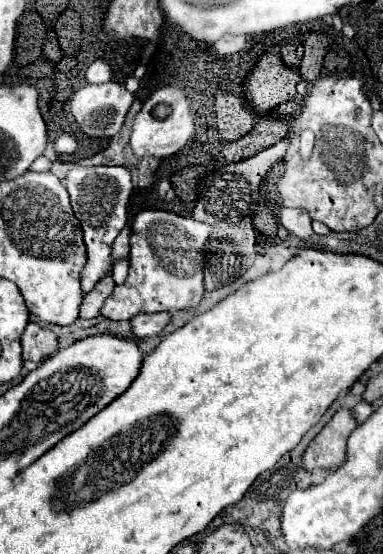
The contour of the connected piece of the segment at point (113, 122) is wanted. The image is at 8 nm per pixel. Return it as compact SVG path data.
M105 82L105 84L99 84L99 86L93 86L93 84L87 84L83 88L79 88L73 96L73 102L71 102L71 108L73 108L73 118L77 120L79 128L87 134L87 136L93 136L93 138L111 138L115 136L123 122L125 122L125 116L135 100L135 96L119 82Z

